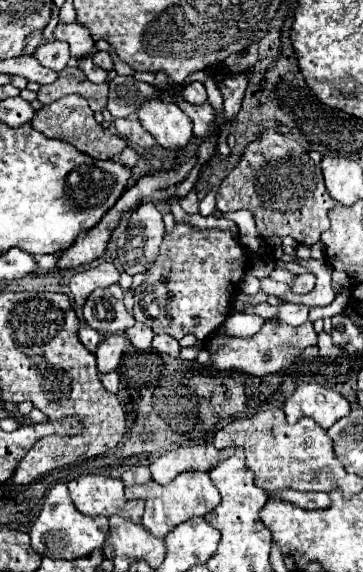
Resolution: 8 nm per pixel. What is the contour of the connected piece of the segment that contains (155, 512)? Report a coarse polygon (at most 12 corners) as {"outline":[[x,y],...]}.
{"outline":[[208,474],[126,488],[156,538],[220,504]]}

